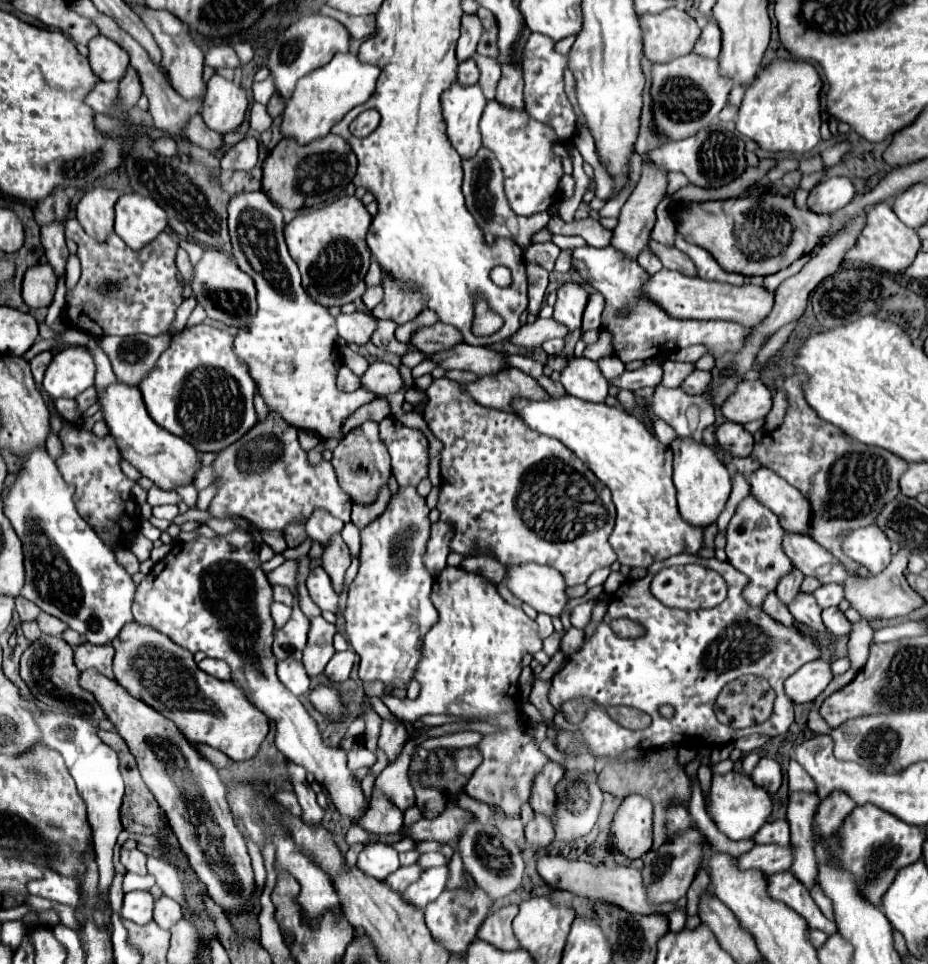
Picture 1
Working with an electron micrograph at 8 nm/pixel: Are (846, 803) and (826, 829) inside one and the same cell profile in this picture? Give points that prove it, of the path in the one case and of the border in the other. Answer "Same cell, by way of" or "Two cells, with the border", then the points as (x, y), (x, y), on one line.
Same cell, by way of (835, 816)

